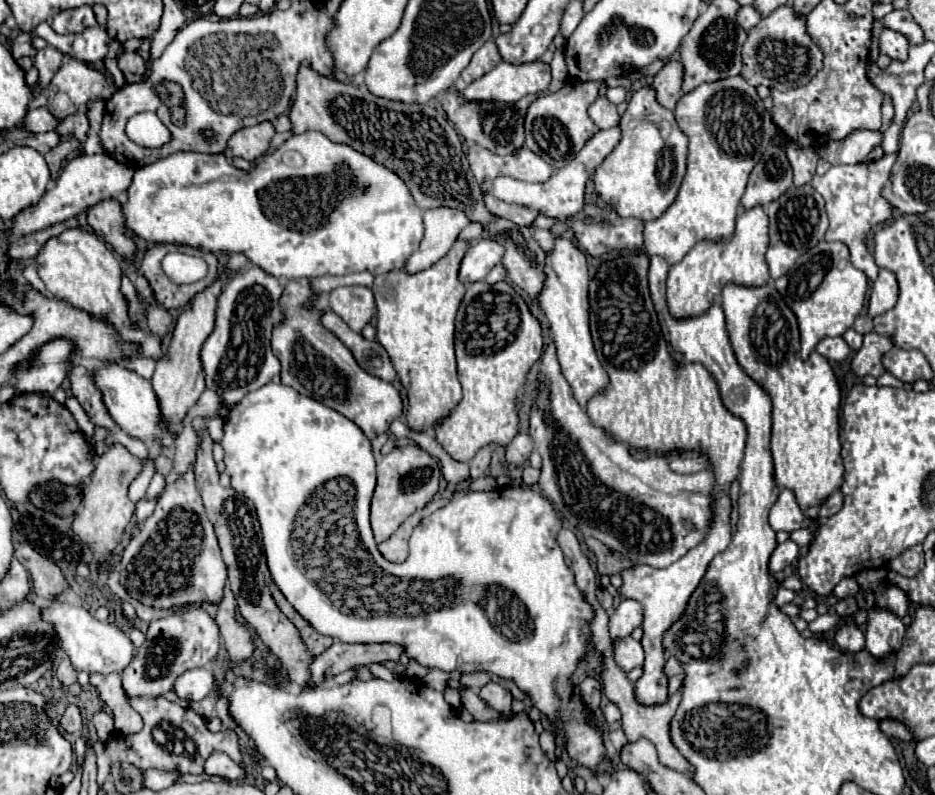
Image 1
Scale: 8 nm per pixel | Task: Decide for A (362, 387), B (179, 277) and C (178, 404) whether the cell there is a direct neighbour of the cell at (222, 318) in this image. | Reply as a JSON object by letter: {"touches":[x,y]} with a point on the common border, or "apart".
{"A":{"touches":[274,328]},"B":"apart","C":{"touches":[213,324]}}

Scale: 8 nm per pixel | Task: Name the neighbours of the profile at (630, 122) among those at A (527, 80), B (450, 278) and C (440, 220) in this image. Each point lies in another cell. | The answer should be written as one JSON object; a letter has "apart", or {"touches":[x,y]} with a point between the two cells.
{"A":"apart","B":"apart","C":"apart"}

